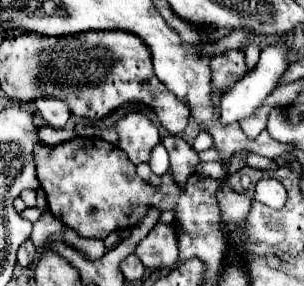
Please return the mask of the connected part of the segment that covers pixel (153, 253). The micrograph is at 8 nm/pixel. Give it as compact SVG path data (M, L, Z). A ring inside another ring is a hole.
M157 222L153 230L137 244L135 256L151 270L171 268L177 262L177 240L173 224Z

